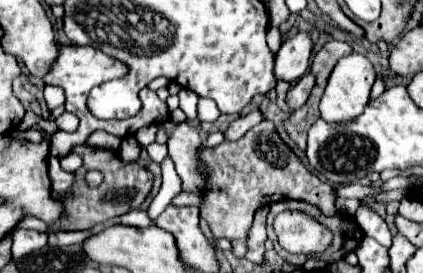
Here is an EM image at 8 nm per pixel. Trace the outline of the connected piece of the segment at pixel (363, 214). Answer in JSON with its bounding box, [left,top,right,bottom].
[354,200,392,248]

